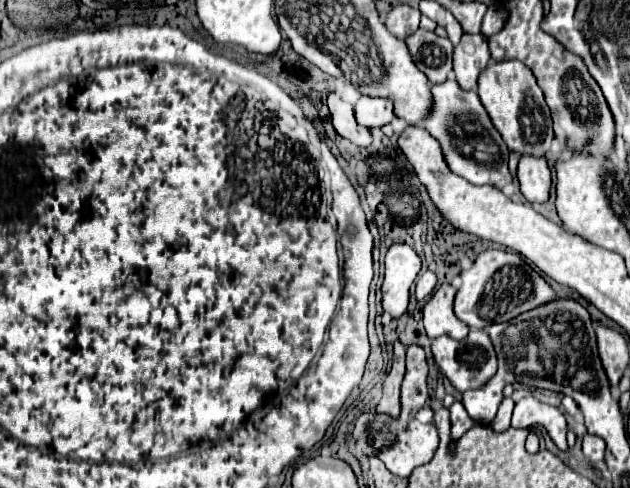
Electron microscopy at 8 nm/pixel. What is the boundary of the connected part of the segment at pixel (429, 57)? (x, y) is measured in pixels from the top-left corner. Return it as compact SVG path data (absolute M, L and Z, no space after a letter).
M418 28L406 40L412 60L420 72L428 76L432 84L442 84L452 74L452 44L448 38L440 38L434 32Z

